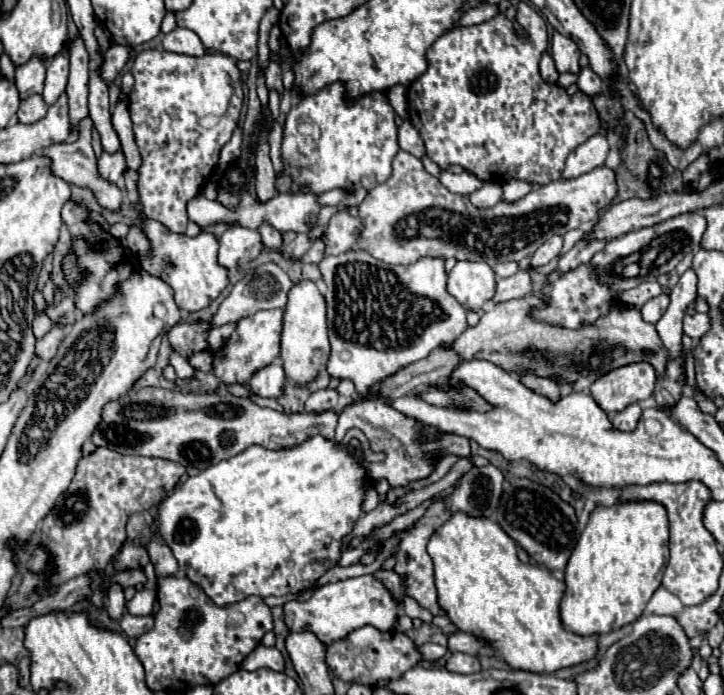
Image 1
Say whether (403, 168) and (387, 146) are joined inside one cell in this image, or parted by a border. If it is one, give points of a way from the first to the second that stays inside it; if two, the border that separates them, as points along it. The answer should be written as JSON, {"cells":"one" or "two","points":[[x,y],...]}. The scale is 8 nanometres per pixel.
{"cells":"two","points":[[368,191],[374,189],[376,185],[384,183],[384,181],[387,181],[392,176],[392,163],[394,157],[398,154],[398,151],[401,150]]}

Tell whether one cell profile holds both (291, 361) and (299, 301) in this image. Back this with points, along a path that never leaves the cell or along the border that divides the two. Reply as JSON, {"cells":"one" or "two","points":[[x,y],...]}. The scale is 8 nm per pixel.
{"cells":"one","points":[[295,331]]}

